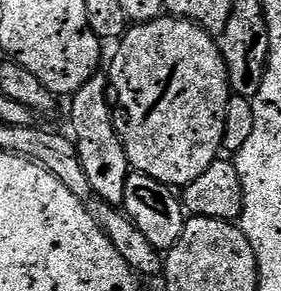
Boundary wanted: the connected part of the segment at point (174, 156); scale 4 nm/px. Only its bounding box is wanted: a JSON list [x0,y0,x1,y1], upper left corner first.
[108,17,232,189]

